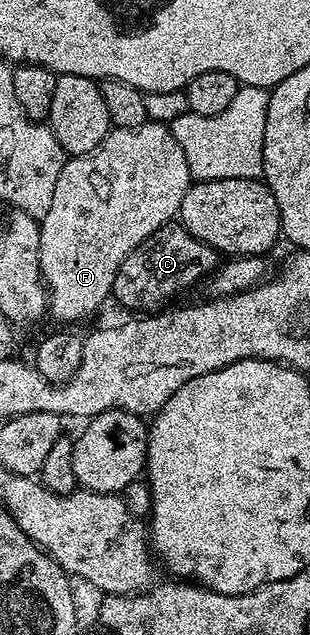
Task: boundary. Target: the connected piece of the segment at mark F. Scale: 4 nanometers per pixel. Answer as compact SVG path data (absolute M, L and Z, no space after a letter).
M148 120L139 127L130 129L110 128L109 134L103 139L95 151L84 153L78 157L70 156L66 160L63 171L59 171L59 179L55 182L55 195L51 199L51 207L47 210L47 215L40 218L40 269L41 276L49 286L50 314L61 321L77 321L93 314L112 294L115 275L118 274L119 267L124 259L143 241L148 235L154 233L159 227L170 224L180 214L183 195L187 195L191 184L187 159L183 159L183 151L179 148L179 143L175 143L175 135L168 124L161 124L157 121Z

